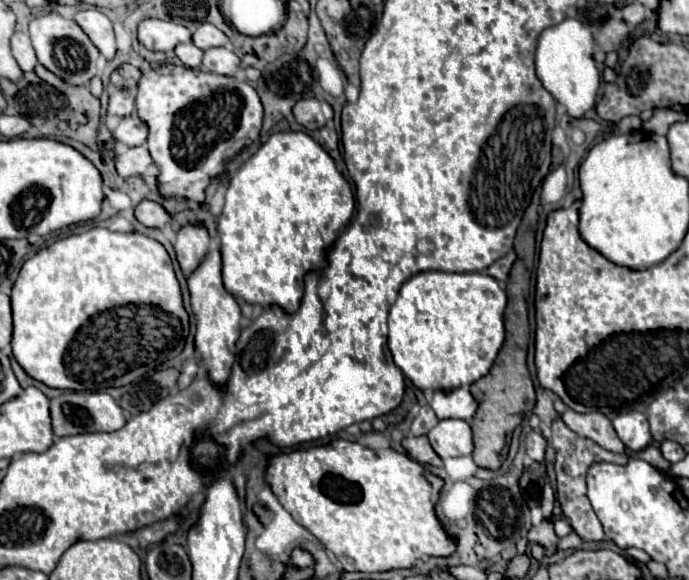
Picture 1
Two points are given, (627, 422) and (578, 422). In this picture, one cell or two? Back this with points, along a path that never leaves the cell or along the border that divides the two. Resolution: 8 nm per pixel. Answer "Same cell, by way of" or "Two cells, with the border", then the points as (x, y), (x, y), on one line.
Two cells, with the border (612, 420), (615, 430)

